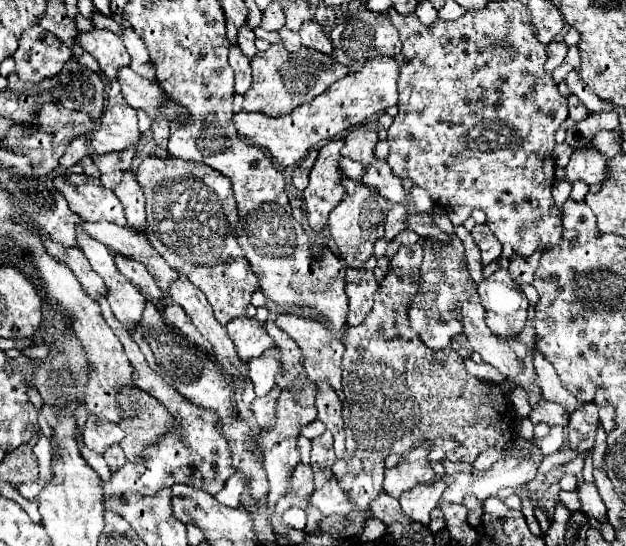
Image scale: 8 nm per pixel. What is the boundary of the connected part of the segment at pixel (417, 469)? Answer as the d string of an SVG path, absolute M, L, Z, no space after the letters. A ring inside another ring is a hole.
M426 441L412 447L412 451L404 453L400 457L400 463L394 469L386 471L384 491L392 497L400 497L400 493L414 487L418 481L432 481L434 469L430 467L430 461L428 461L430 449L432 449L432 443Z

